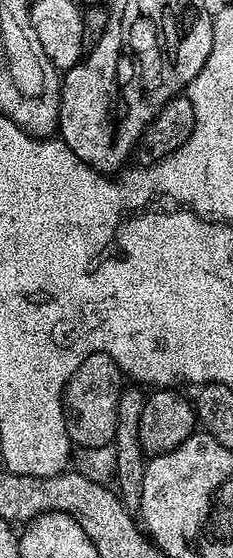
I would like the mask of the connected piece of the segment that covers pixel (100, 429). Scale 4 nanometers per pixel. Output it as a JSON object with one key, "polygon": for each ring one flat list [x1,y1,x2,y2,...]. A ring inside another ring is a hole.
{"polygon":[[92,353,71,375,65,384,63,400,65,402,65,425,69,430,69,440,81,449,98,449,104,445,113,445,117,435,117,408,119,395,123,388,121,368,105,353]]}

